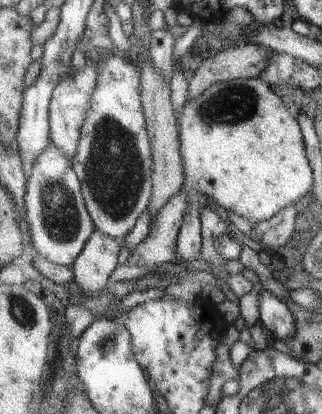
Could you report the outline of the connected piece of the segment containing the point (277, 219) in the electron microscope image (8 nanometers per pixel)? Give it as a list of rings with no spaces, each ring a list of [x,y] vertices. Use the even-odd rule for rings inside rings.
[[[290,203],[272,218],[254,224],[255,232],[252,228],[252,233],[255,234],[250,239],[253,241],[261,240],[262,244],[265,244],[268,248],[275,249],[288,244],[294,236],[297,215],[296,206],[294,203]]]

